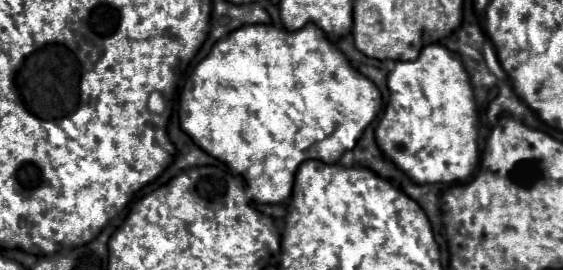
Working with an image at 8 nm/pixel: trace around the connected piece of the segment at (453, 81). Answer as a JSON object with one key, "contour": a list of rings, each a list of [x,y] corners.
{"contour":[[[440,44],[424,46],[420,56],[412,62],[398,62],[388,76],[390,98],[384,116],[376,128],[376,142],[382,152],[402,170],[410,174],[416,184],[458,182],[466,180],[478,166],[478,130],[476,130],[476,106],[470,86],[470,78],[456,52]]]}

